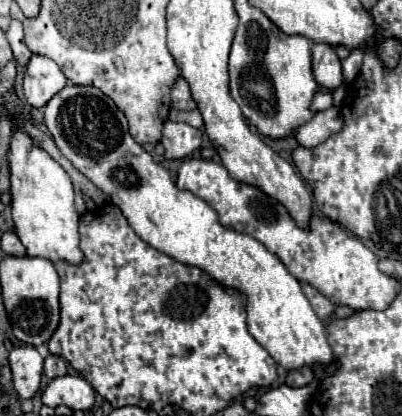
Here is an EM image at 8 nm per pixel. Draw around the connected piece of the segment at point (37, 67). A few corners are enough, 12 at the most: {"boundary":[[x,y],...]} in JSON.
{"boundary":[[33,54],[25,98],[41,108],[67,84],[59,66]]}

